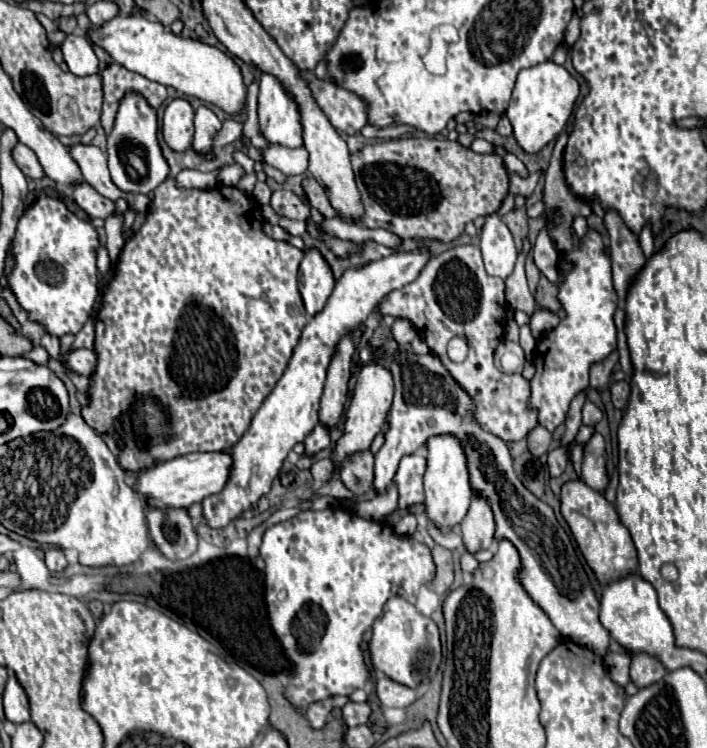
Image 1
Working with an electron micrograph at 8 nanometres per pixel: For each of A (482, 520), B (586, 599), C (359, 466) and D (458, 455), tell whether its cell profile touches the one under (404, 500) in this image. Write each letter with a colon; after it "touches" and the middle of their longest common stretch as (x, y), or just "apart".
A: apart
B: touches (399, 463)
C: apart
D: touches (422, 478)

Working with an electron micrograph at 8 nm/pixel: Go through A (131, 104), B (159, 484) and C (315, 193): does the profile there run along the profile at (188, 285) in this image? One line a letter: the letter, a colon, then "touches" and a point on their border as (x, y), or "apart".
A: touches (159, 183)
B: touches (196, 452)
C: apart

